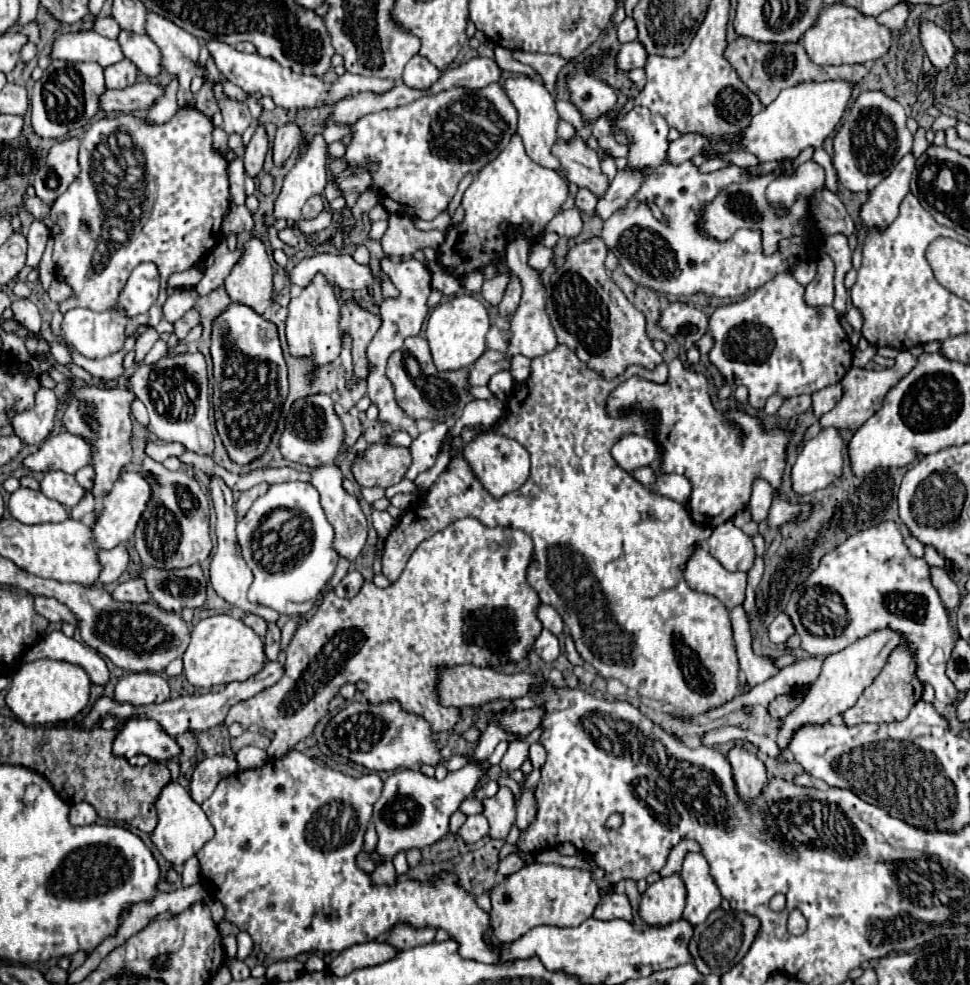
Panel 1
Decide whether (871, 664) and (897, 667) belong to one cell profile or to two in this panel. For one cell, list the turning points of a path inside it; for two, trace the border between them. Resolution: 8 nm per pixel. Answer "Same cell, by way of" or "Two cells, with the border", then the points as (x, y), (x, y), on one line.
Two cells, with the border (863, 691), (871, 685), (875, 677), (879, 676), (883, 667), (888, 663), (891, 653), (894, 653), (894, 650), (899, 645), (904, 644), (904, 642)

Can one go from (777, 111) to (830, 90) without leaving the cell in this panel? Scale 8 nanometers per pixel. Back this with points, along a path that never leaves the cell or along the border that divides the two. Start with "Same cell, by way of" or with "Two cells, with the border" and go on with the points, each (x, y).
Same cell, by way of (803, 103)

